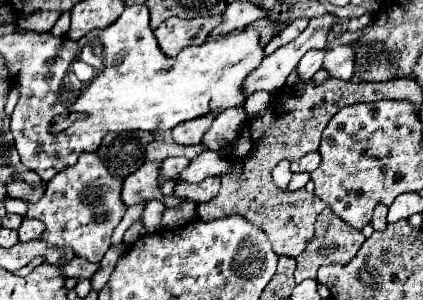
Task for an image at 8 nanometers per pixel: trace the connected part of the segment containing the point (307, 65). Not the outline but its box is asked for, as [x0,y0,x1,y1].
[298,49,326,79]

